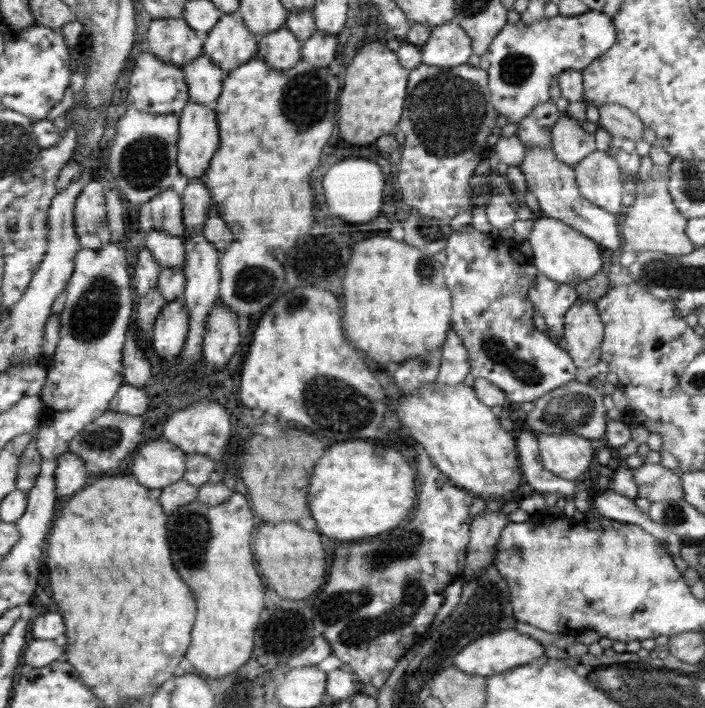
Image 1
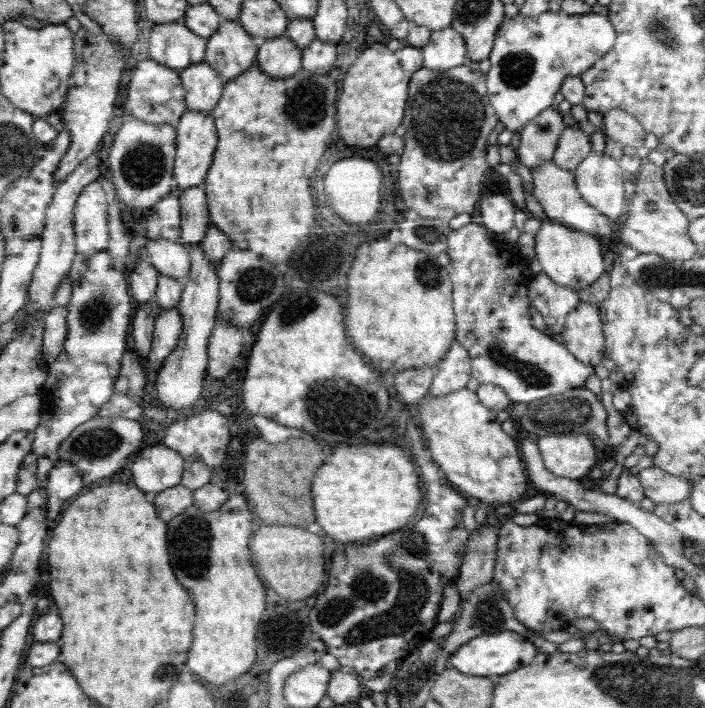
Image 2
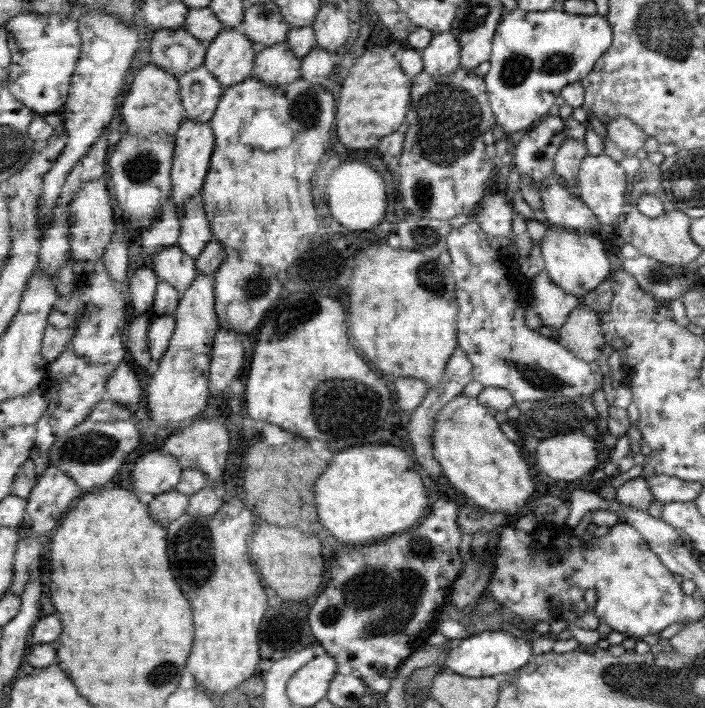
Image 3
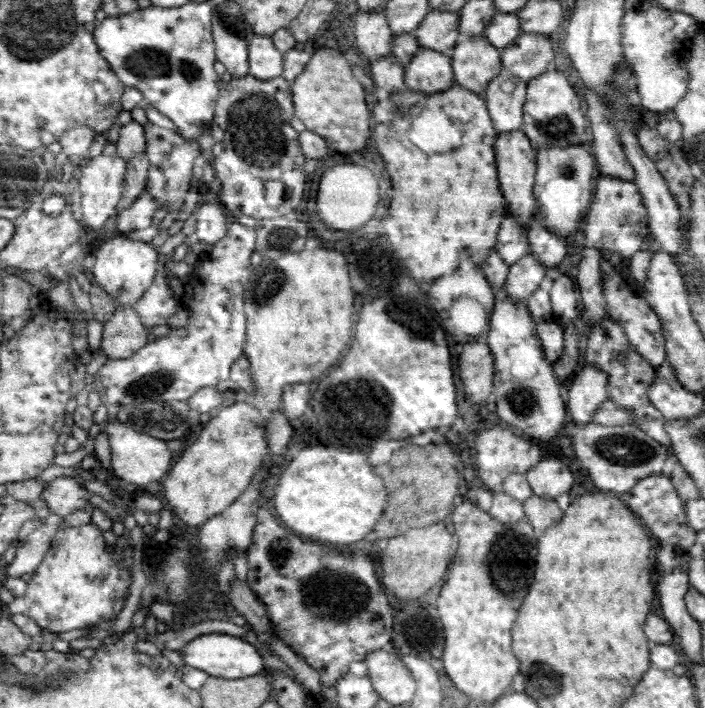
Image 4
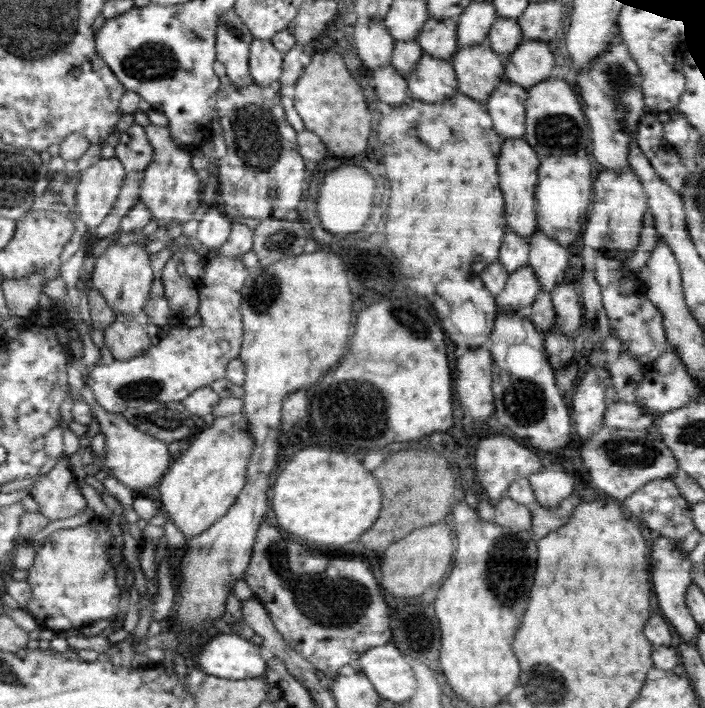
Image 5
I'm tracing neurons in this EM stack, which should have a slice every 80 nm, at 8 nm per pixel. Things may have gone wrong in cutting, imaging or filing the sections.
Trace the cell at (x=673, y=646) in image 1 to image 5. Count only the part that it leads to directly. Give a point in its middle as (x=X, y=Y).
(x=4, y=635)

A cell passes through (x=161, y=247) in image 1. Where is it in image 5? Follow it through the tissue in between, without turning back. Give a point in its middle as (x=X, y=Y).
(x=521, y=288)

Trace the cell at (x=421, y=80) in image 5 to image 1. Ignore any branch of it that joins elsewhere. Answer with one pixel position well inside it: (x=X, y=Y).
(x=282, y=51)

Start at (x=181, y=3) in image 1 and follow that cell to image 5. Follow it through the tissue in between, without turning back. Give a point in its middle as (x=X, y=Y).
(x=540, y=21)

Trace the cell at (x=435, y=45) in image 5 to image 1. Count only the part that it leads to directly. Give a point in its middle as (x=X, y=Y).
(x=263, y=12)

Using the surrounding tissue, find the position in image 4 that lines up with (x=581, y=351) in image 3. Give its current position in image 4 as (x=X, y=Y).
(x=123, y=351)

